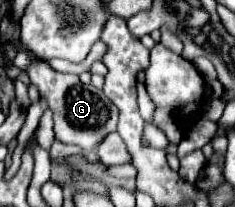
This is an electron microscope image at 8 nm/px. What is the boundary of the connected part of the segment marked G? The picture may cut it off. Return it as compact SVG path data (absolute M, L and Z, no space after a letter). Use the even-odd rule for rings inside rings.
M38 61L26 71L32 85L36 85L40 97L46 99L48 109L54 113L54 133L60 141L80 145L84 151L94 151L94 147L98 147L98 143L102 143L102 139L110 135L110 131L116 131L118 107L114 107L114 103L106 99L102 89L80 83L78 75L56 73L46 65L46 61Z

